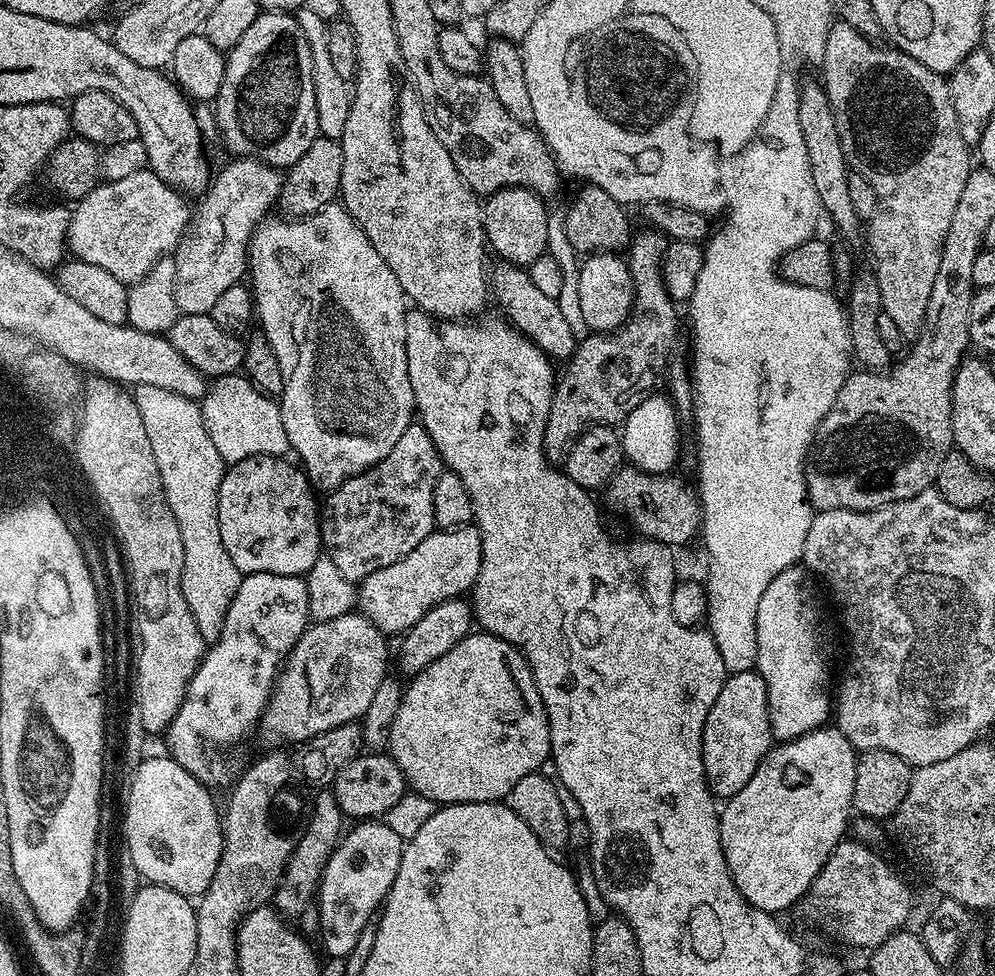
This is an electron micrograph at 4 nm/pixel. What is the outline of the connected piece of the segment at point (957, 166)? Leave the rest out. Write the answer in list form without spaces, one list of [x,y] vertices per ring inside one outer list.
[[[833,23],[824,37],[822,83],[834,110],[838,138],[842,138],[842,154],[846,154],[849,169],[862,174],[862,178],[874,186],[874,194],[878,194],[878,210],[867,225],[866,240],[868,236],[876,259],[874,275],[881,291],[883,315],[897,323],[905,341],[912,342],[924,325],[926,302],[930,302],[938,262],[942,262],[946,230],[950,230],[958,197],[966,186],[974,160],[968,157],[970,146],[962,134],[958,134],[958,118],[954,118],[954,98],[950,98],[947,79],[899,48],[883,48],[876,43],[880,42],[863,36],[854,26]]]

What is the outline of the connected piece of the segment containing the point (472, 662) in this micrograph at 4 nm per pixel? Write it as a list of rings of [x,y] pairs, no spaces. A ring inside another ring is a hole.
[[[476,630],[462,642],[458,642],[438,662],[430,662],[426,670],[422,670],[418,675],[411,677],[407,681],[404,689],[404,697],[398,706],[398,718],[394,718],[394,726],[388,735],[387,751],[402,770],[407,787],[413,793],[432,799],[438,806],[449,804],[490,804],[503,801],[514,790],[514,786],[520,779],[526,778],[526,774],[541,771],[549,763],[552,747],[550,746],[550,726],[548,725],[548,715],[542,702],[542,694],[538,694],[538,686],[534,682],[534,674],[530,670],[527,658],[519,652],[510,642],[498,638],[494,634],[483,630]]]

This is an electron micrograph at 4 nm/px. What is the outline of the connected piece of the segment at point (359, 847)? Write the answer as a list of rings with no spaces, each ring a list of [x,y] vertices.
[[[360,822],[355,826],[357,828],[349,827],[343,833],[320,878],[318,936],[329,957],[346,957],[350,950],[354,950],[354,946],[358,946],[362,926],[366,926],[366,922],[377,915],[388,891],[394,886],[394,878],[398,878],[398,866],[402,862],[406,843],[404,838],[383,822]]]

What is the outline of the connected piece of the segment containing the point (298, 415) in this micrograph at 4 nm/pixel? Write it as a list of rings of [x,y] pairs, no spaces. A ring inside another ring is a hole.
[[[333,202],[318,210],[313,216],[299,218],[280,218],[284,220],[265,219],[252,234],[248,244],[248,270],[250,287],[254,297],[254,316],[258,321],[259,331],[268,339],[268,345],[276,355],[275,367],[280,368],[284,379],[284,389],[278,395],[282,426],[286,426],[286,438],[291,451],[300,455],[299,463],[312,483],[313,489],[327,494],[337,488],[349,476],[357,476],[370,466],[382,462],[390,450],[394,450],[398,438],[406,434],[408,427],[414,423],[414,390],[410,390],[410,374],[406,370],[406,297],[394,270],[386,266],[382,254],[374,250],[370,238],[356,225],[356,219],[344,209],[343,203]]]

